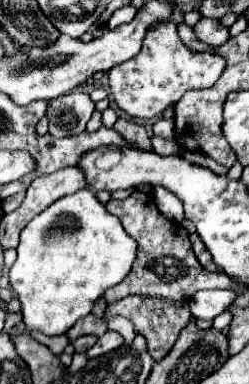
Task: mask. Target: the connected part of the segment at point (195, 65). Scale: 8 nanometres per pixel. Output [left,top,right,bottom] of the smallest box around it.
[109,22,225,118]

